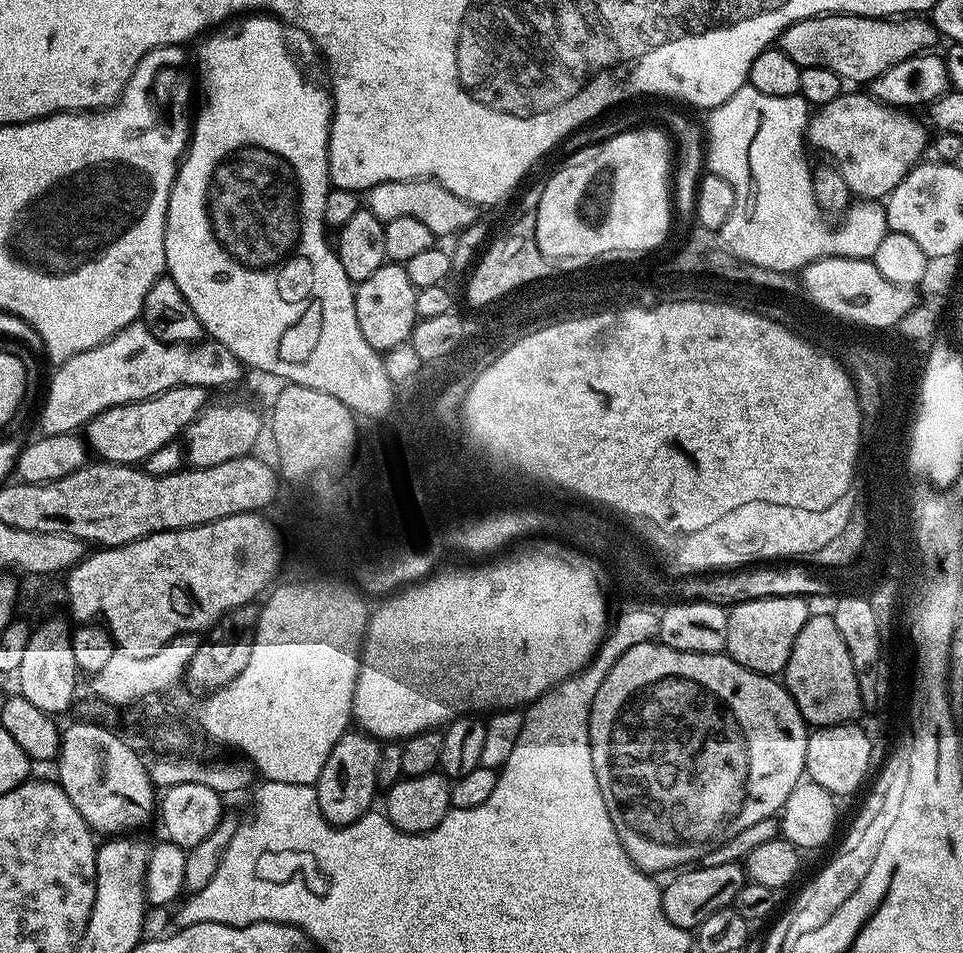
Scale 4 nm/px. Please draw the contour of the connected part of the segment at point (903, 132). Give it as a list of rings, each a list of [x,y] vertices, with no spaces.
[[[845,91],[838,98],[834,98],[834,102],[826,102],[826,106],[815,109],[811,113],[806,129],[806,140],[811,147],[813,144],[818,151],[828,151],[832,155],[831,163],[841,172],[853,197],[863,198],[868,202],[880,202],[892,193],[898,186],[898,182],[902,182],[902,178],[906,178],[911,168],[921,163],[923,156],[920,155],[924,151],[929,151],[929,129],[923,119],[915,120],[912,116],[915,115],[911,111],[883,104],[881,100],[876,100],[867,91]]]

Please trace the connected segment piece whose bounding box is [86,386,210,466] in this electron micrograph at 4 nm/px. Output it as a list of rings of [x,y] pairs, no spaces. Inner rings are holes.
[[[198,386],[171,388],[149,400],[139,400],[133,404],[119,404],[105,412],[100,412],[86,426],[86,443],[93,453],[96,452],[105,464],[126,464],[136,466],[154,450],[173,443],[184,429],[196,419],[197,414],[209,403],[209,389]]]

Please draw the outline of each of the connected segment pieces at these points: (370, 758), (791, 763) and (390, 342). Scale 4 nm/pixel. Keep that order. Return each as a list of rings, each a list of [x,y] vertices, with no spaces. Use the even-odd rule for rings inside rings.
[[[349,730],[338,738],[334,750],[322,766],[322,774],[315,782],[316,797],[322,814],[331,824],[342,825],[362,818],[373,807],[372,799],[378,796],[376,767],[380,761],[381,745],[376,737],[359,730]]]
[[[659,642],[639,644],[624,651],[622,658],[614,662],[610,674],[606,674],[592,703],[592,713],[588,716],[588,737],[592,747],[594,774],[598,778],[598,790],[602,790],[602,802],[606,802],[606,810],[610,810],[610,822],[614,822],[614,830],[626,854],[640,871],[649,874],[691,865],[710,850],[714,850],[714,846],[746,830],[746,826],[754,826],[754,822],[762,822],[762,818],[775,817],[786,798],[790,798],[792,789],[801,783],[805,775],[804,763],[809,733],[810,728],[804,715],[800,713],[792,695],[779,679],[768,674],[751,672],[727,654],[679,652]]]
[[[385,262],[370,278],[359,281],[356,289],[356,313],[358,326],[362,330],[362,338],[370,342],[370,346],[383,354],[394,346],[411,341],[412,331],[417,322],[416,288],[410,282],[404,265]]]

